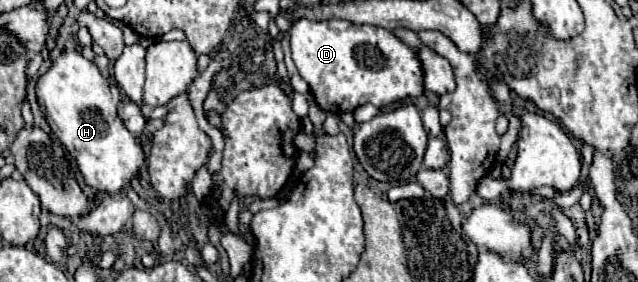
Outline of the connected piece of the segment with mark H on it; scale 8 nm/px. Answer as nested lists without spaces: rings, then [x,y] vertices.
[[[74,49],[62,51],[52,61],[50,69],[38,79],[36,97],[42,115],[66,151],[74,157],[88,187],[118,193],[118,189],[138,175],[138,169],[144,165],[144,151],[138,145],[138,137],[118,119],[116,111],[120,105],[120,91],[92,61],[84,59]]]

